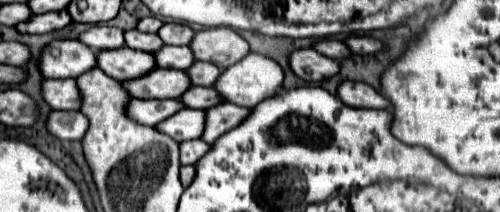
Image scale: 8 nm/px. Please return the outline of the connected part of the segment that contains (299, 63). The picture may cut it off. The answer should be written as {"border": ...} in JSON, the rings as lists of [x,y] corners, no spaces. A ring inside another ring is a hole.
{"border":[[[314,48],[310,50],[294,50],[290,56],[290,66],[296,76],[308,82],[318,82],[330,76],[336,76],[340,72],[340,62],[334,58],[328,58]]]}

